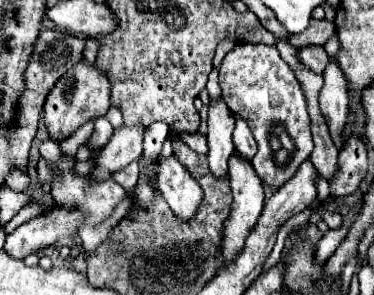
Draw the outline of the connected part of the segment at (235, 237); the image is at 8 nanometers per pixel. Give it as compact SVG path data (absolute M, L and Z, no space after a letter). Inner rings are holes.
M231 156L229 158L229 180L231 180L231 190L233 190L233 206L231 206L229 220L225 222L225 238L223 238L225 264L227 260L235 258L235 252L239 252L239 248L243 248L243 240L247 240L247 232L251 232L251 228L255 226L255 220L259 218L259 212L263 210L263 182L259 180L249 160Z

